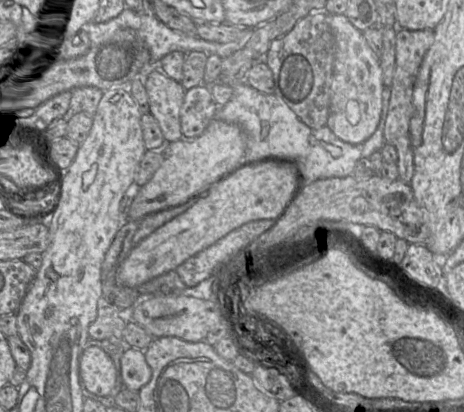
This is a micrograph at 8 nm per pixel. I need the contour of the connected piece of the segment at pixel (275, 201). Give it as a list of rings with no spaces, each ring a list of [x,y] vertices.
[[[266,163],[237,171],[224,181],[204,190],[196,198],[194,205],[134,246],[118,268],[118,281],[136,288],[175,270],[190,257],[248,222],[278,219],[294,186],[295,172],[288,165]]]

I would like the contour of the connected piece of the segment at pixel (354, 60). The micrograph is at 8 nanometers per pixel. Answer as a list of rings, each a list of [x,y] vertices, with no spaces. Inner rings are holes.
[[[327,14],[327,23],[335,39],[335,58],[326,127],[328,127],[341,141],[350,144],[360,144],[374,134],[382,114],[382,93],[384,84],[380,60],[367,44],[363,32],[355,28],[344,14]]]

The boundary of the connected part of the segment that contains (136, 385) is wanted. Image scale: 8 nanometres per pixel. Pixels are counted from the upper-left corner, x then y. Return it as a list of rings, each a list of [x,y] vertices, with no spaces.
[[[127,347],[121,358],[121,374],[124,389],[139,392],[152,377],[152,370],[145,359],[144,351]]]

